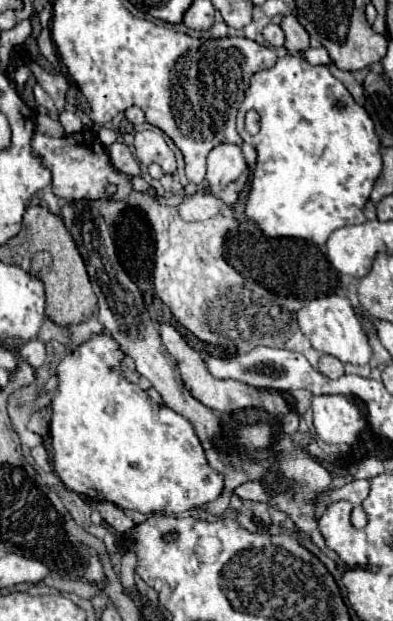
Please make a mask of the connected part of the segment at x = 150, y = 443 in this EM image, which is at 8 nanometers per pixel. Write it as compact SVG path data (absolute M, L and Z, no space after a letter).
M100 331L56 365L54 373L58 377L58 389L50 401L54 471L68 489L88 499L110 501L120 509L138 511L142 515L178 515L192 507L214 501L222 493L224 479L208 465L194 427L166 405L158 407L152 403L148 393L136 383L126 381L120 367L122 359L124 353L118 341L110 333Z

